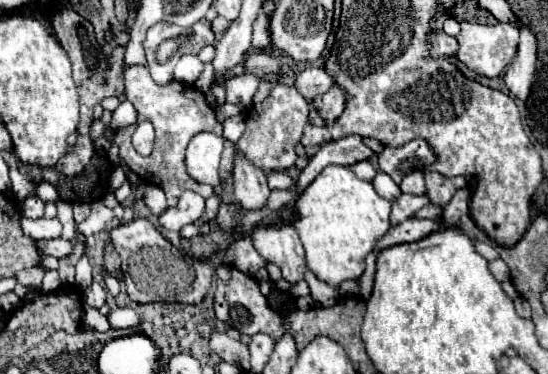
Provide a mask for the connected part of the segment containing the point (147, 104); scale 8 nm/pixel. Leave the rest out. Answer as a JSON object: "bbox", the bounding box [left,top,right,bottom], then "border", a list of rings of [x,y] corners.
{"bbox":[113,66,223,208],"border":[[[129,66],[125,70],[125,96],[139,112],[137,124],[149,120],[155,126],[155,146],[153,146],[153,152],[149,156],[141,156],[131,146],[131,136],[133,136],[137,124],[121,128],[121,130],[117,130],[113,142],[119,146],[119,156],[123,156],[123,162],[139,178],[151,180],[155,186],[163,188],[169,208],[177,204],[179,196],[185,190],[193,190],[193,192],[201,194],[203,198],[213,196],[213,192],[215,192],[213,186],[199,184],[199,182],[191,180],[187,176],[187,170],[185,170],[185,164],[183,164],[187,142],[195,134],[199,134],[199,132],[213,132],[213,134],[221,136],[223,132],[223,124],[217,122],[215,108],[211,108],[211,104],[207,104],[205,94],[199,88],[195,88],[195,86],[185,86],[185,84],[179,84],[179,82],[171,82],[167,86],[159,86],[159,84],[153,82],[147,66]]]}

